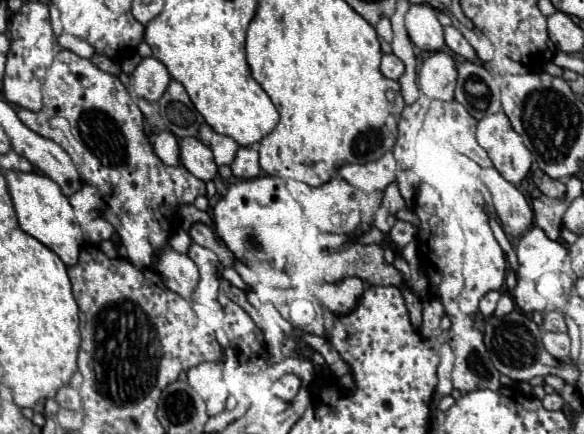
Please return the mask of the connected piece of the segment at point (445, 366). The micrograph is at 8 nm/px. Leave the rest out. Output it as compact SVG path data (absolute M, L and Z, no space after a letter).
M448 344L442 346L440 356L442 356L442 360L440 360L440 366L438 366L438 386L436 386L436 392L434 392L436 398L448 396L452 392L450 372L452 372L452 366L454 366L454 354L452 354L452 350L450 350Z

